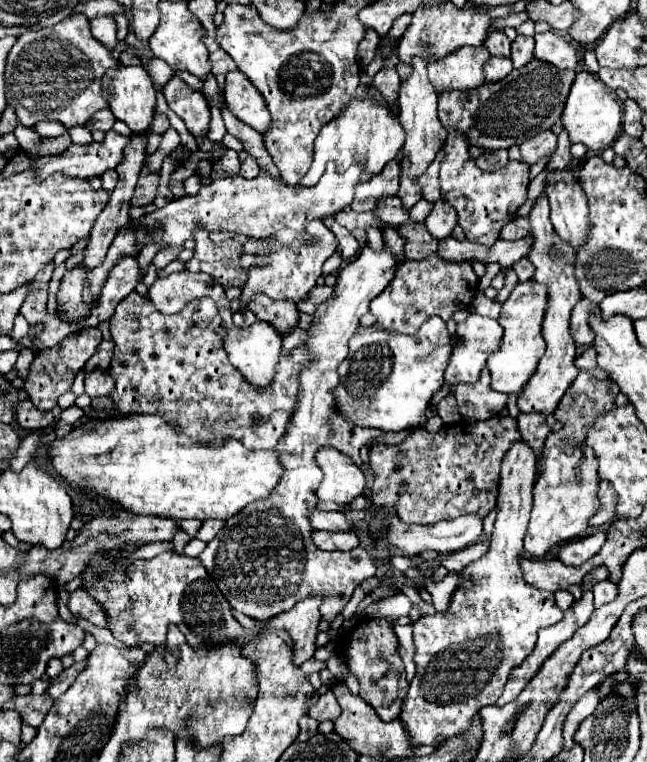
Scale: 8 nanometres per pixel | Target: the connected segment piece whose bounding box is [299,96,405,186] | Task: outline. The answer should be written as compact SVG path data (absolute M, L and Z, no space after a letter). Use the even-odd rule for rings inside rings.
M367 96L363 102L355 98L353 102L349 102L345 106L345 110L339 114L339 118L335 118L327 126L323 126L323 130L315 138L315 158L313 158L309 172L299 180L299 186L315 186L319 182L319 178L323 176L327 162L335 162L337 170L347 170L347 166L355 164L357 156L365 158L363 166L367 166L367 172L371 176L375 176L375 174L379 174L379 170L383 170L383 166L389 160L393 160L397 156L403 142L405 142L405 132L403 132L399 120L395 120L395 116L391 114L389 104L379 108L371 102L371 96Z

